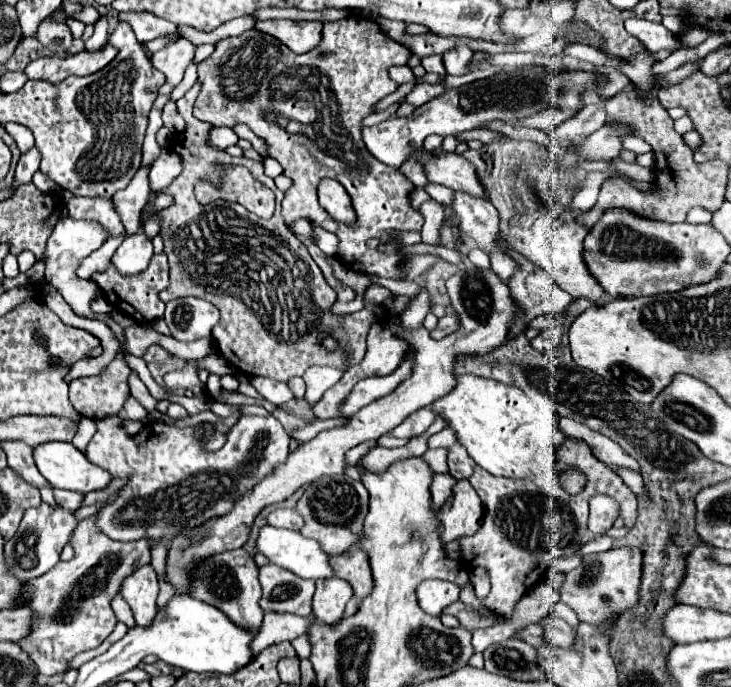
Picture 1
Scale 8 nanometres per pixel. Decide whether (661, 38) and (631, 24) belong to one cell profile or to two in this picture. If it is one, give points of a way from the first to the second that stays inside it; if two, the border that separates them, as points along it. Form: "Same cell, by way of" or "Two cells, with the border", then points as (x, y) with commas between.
Same cell, by way of (649, 28)

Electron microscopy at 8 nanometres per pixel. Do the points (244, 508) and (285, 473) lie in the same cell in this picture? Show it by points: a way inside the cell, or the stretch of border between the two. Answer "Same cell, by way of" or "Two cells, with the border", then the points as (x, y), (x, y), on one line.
Same cell, by way of (262, 491)

